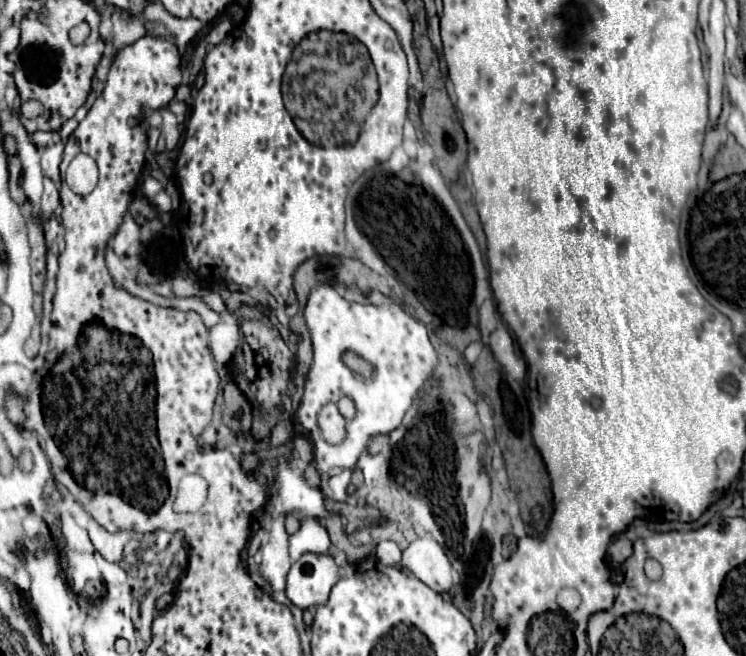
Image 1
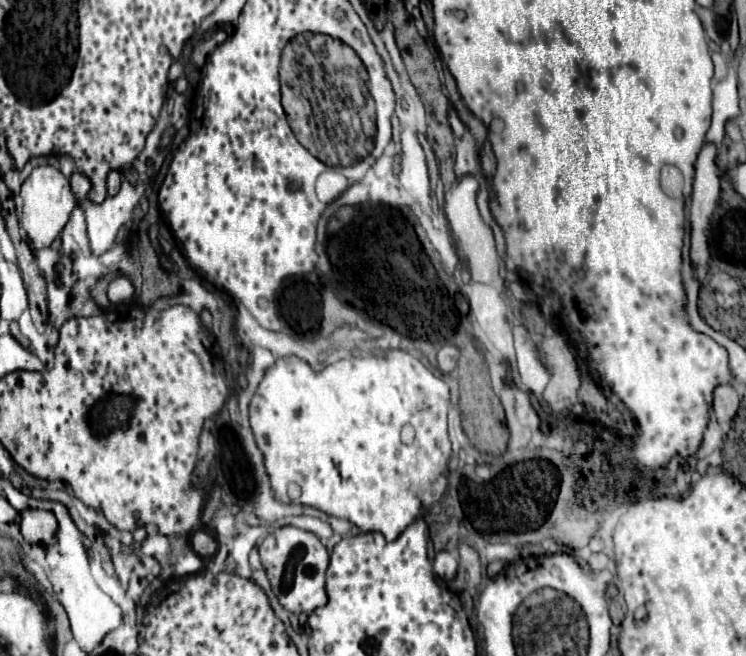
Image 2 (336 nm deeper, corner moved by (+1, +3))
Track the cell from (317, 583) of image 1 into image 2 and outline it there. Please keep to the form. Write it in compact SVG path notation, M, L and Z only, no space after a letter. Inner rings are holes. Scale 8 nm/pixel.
M290 525L282 527L260 543L260 559L272 591L284 609L290 613L312 613L316 607L326 605L328 597L324 591L324 575L328 567L328 551L316 535Z

